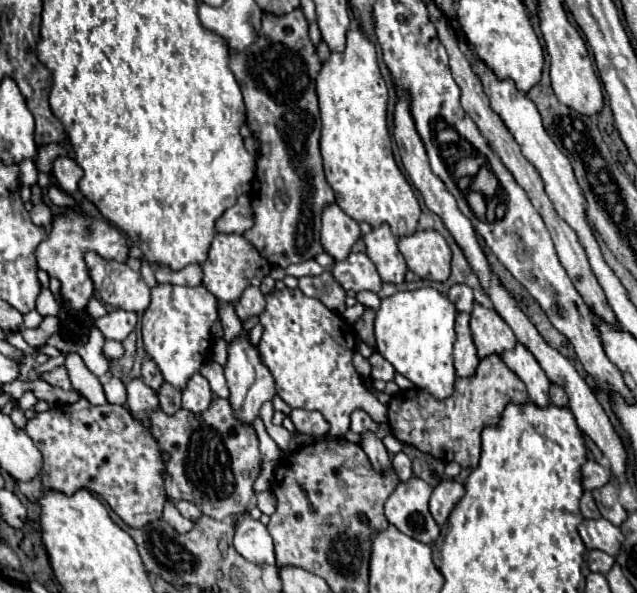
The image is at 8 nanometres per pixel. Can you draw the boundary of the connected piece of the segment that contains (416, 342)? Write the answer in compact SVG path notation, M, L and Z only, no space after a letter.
M422 287L416 291L398 291L396 295L382 299L374 321L378 353L388 359L400 375L438 401L450 397L454 391L454 317L456 309L444 295L432 287Z

